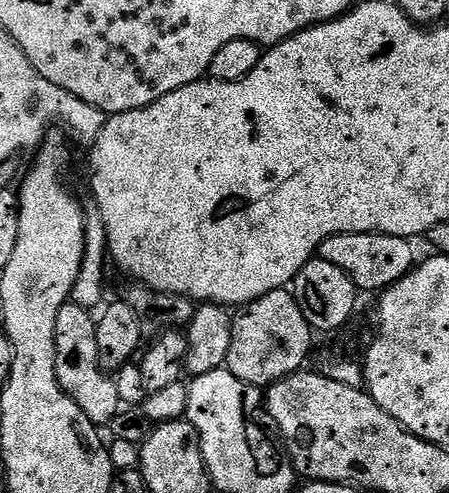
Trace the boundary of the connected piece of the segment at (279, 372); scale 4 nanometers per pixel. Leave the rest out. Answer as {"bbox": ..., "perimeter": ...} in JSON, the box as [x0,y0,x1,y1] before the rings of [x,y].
{"bbox":[225,288,315,387],"perimeter":[[[288,288],[276,289],[244,306],[234,316],[231,349],[225,363],[235,379],[243,379],[243,383],[254,387],[268,387],[292,373],[302,372],[301,364],[313,349],[313,337],[315,330],[303,319],[303,311],[299,311],[292,292]]]}

